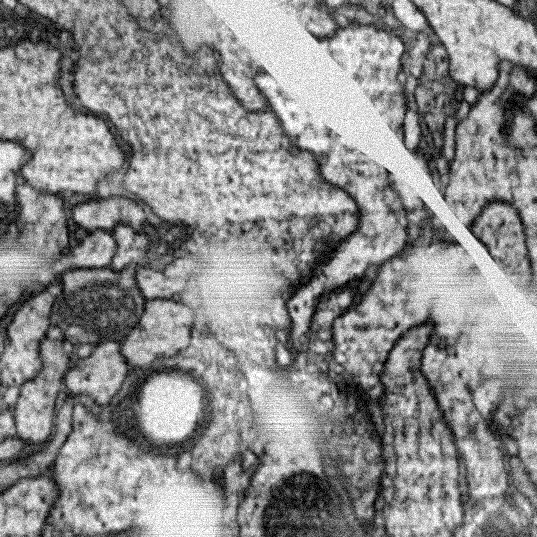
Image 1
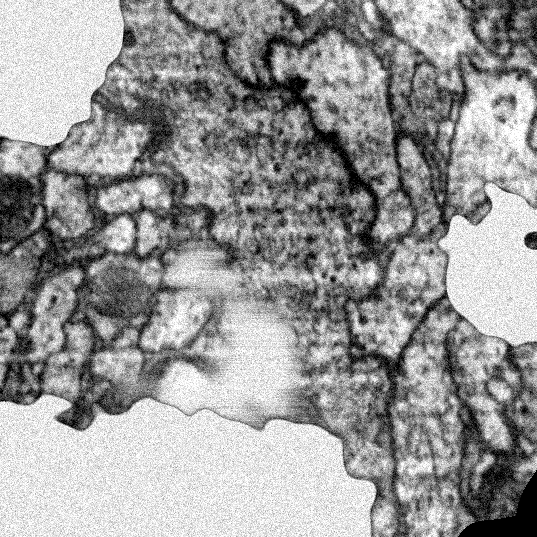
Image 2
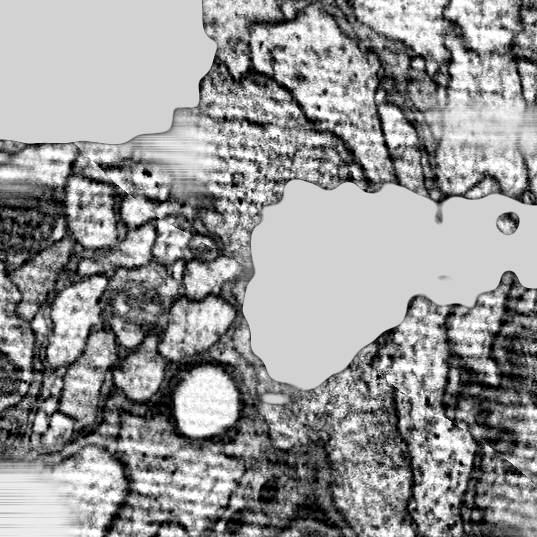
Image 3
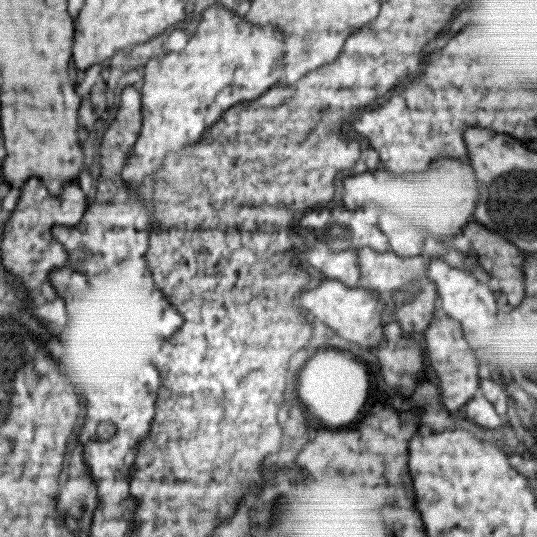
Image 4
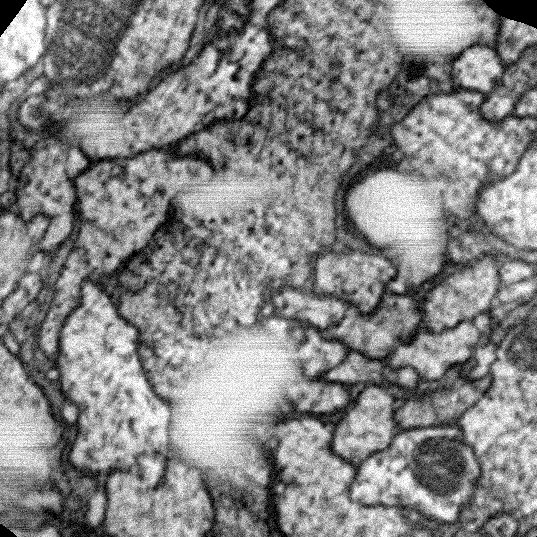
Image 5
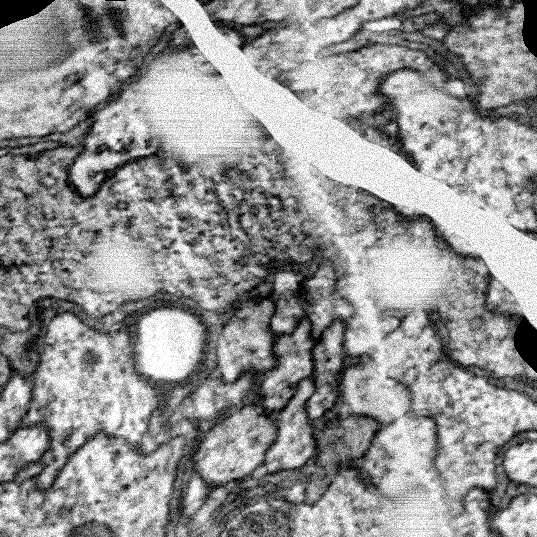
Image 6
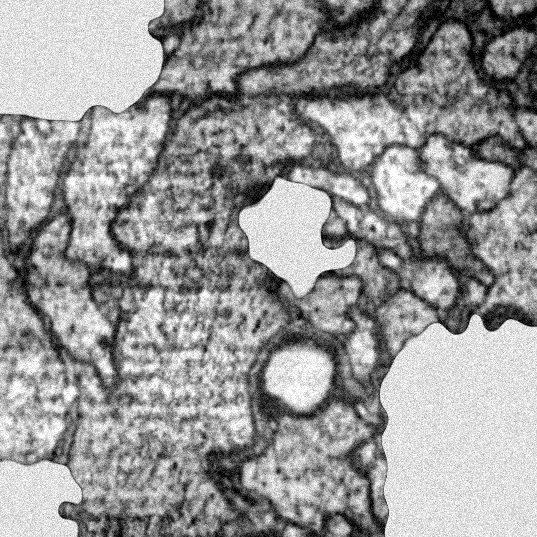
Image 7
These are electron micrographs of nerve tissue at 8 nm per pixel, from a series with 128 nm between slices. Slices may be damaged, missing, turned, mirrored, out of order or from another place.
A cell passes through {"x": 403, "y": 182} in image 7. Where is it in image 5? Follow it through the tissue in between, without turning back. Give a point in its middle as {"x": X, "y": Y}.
{"x": 366, "y": 427}

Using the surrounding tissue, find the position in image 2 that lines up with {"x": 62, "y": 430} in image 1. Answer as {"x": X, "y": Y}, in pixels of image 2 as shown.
{"x": 78, "y": 415}

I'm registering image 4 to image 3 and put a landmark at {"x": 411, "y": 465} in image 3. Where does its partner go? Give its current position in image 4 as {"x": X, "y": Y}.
{"x": 138, "y": 455}

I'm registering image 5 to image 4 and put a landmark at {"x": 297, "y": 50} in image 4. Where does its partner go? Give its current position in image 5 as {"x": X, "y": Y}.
{"x": 169, "y": 465}

